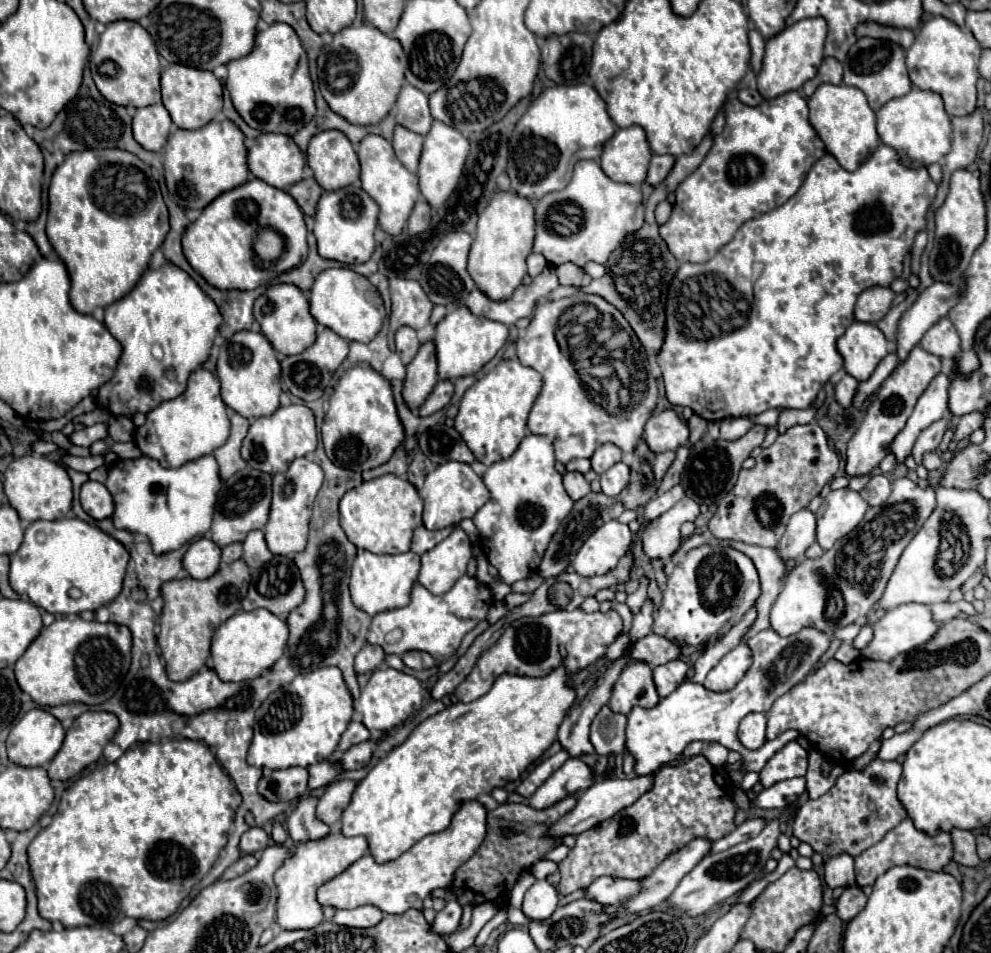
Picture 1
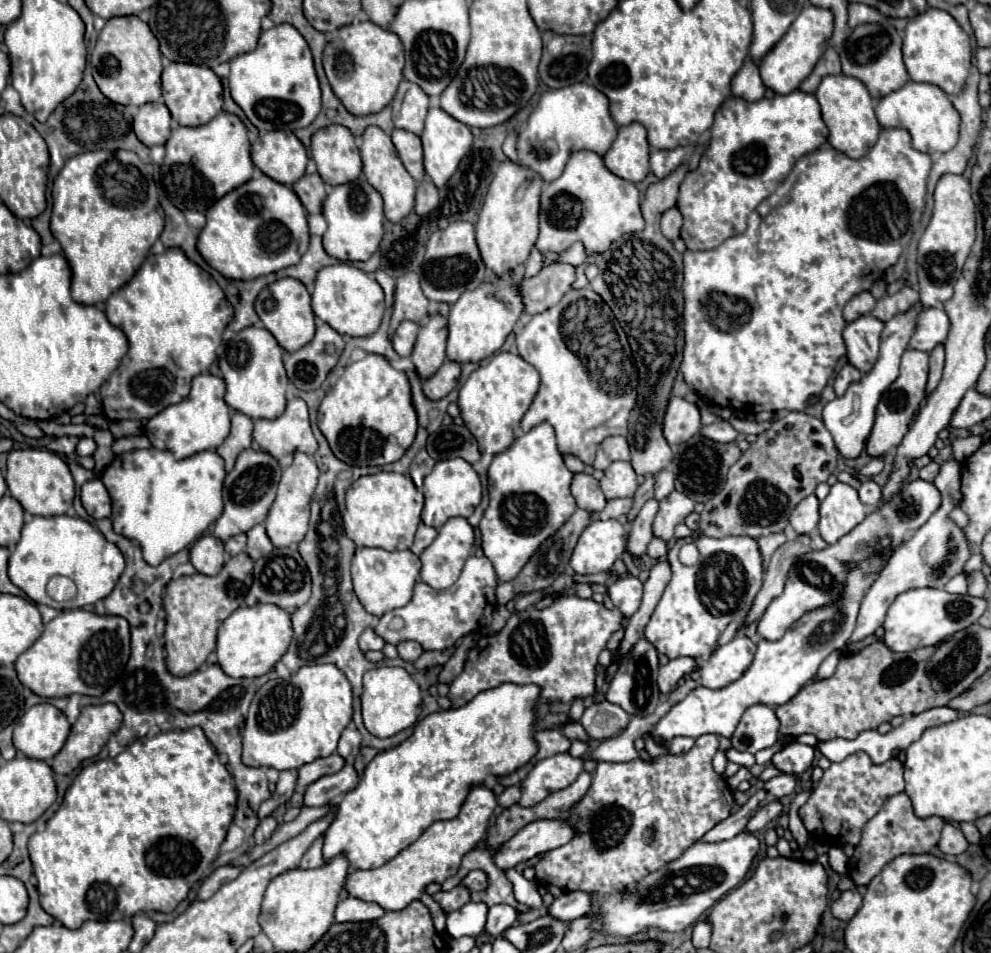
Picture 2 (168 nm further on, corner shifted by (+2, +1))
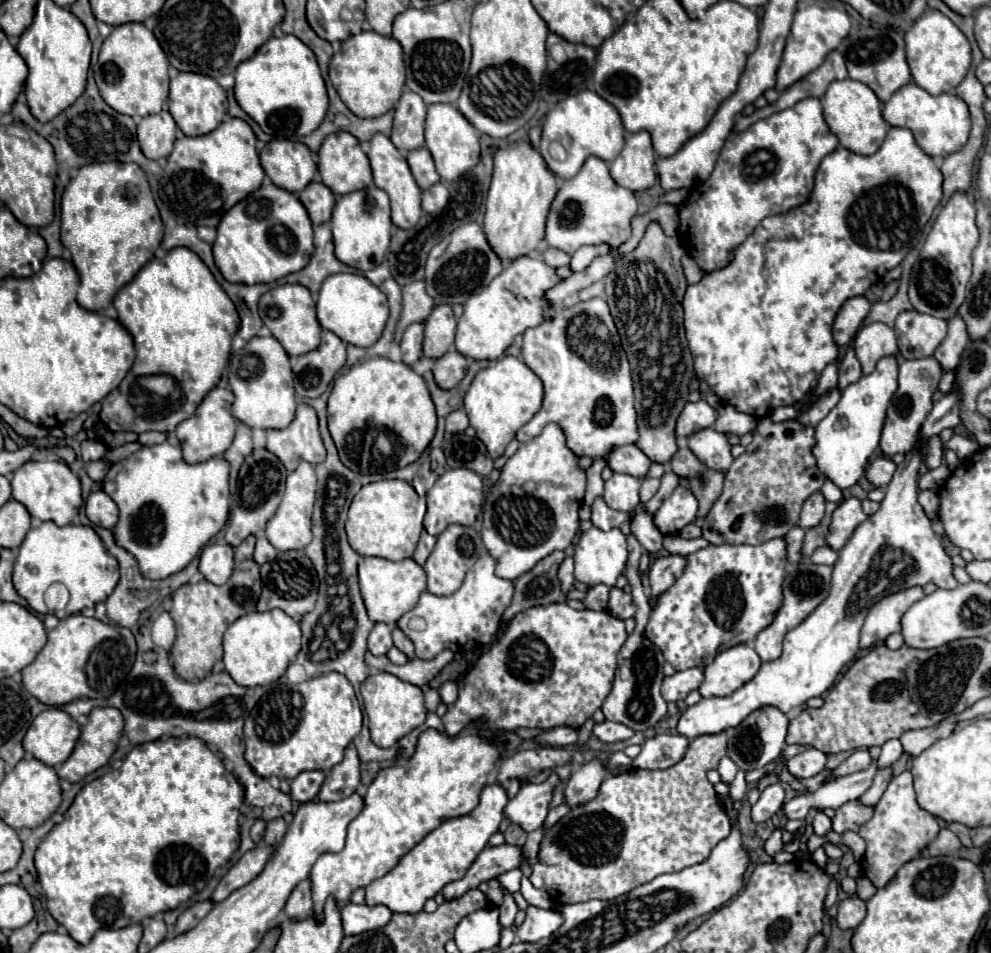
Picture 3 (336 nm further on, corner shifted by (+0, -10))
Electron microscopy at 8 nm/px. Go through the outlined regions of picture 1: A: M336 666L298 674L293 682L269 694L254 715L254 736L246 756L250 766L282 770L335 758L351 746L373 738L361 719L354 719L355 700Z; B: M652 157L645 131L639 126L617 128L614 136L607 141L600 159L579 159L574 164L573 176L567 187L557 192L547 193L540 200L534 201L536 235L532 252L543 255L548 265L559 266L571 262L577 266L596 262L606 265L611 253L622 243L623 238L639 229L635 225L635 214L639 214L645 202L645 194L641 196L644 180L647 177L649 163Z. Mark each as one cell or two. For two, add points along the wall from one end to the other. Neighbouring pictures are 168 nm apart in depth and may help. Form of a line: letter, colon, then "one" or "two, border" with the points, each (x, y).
A: two, border (354, 719), (347, 725), (340, 736), (337, 752)
B: two, border (598, 160), (600, 167), (614, 181), (642, 186)

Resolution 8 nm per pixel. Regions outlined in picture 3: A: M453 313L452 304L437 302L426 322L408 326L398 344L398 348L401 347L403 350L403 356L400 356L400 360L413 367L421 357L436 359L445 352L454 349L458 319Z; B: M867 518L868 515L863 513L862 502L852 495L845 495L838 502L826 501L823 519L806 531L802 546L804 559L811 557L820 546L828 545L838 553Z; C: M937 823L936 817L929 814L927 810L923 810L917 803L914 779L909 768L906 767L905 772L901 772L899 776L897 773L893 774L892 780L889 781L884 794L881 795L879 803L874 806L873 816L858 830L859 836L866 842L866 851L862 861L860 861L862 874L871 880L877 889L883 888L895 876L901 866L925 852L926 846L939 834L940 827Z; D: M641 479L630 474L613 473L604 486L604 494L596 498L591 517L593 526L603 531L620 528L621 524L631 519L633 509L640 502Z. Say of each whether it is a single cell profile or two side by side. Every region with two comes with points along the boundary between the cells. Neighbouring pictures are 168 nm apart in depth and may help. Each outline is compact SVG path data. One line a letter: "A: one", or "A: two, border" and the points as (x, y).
A: two, border (424, 323), (423, 340), (422, 356)
B: two, border (841, 500), (841, 503), (831, 513), (829, 527), (825, 536), (826, 544)
C: one
D: two, border (602, 497), (610, 507), (632, 514)

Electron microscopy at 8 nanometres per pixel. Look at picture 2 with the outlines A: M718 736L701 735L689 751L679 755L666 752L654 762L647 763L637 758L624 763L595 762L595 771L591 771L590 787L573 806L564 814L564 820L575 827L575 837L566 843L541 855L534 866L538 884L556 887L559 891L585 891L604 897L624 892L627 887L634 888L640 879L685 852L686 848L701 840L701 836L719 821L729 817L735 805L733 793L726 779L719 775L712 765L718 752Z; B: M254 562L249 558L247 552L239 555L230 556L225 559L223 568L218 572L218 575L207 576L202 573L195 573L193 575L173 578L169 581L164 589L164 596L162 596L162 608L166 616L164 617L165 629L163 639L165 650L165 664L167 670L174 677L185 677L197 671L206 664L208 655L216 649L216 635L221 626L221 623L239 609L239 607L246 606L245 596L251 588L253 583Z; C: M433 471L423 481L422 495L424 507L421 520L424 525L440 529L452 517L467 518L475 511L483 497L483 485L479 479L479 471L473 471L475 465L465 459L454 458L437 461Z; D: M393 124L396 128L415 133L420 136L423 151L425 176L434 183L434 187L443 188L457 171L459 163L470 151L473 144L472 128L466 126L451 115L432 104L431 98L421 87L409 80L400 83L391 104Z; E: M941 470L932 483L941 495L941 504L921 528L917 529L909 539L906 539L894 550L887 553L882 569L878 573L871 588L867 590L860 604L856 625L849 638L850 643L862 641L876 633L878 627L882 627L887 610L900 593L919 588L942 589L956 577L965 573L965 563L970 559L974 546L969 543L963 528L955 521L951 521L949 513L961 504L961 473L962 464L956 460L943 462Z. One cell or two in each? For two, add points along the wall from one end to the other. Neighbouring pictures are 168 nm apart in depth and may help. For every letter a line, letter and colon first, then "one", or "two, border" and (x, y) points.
A: one
B: one
C: one
D: two, border (431, 103), (424, 118), (423, 129), (420, 135)
E: one

